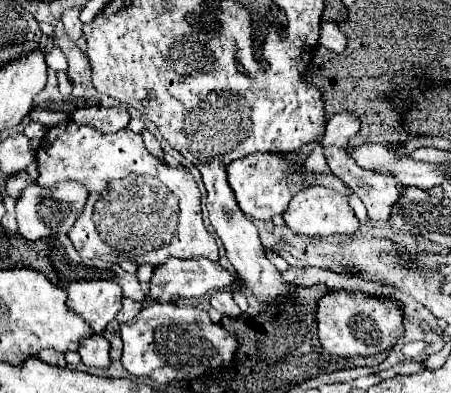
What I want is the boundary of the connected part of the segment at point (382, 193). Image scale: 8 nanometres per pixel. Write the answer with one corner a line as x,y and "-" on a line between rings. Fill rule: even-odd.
327,147
325,157
327,157
327,163
329,163
331,171
339,179
343,179
347,185
351,185
351,189
359,195
359,199
367,207
369,217
373,221
385,221
389,217
391,205
397,201
399,189
403,185
391,175
361,169
339,147

